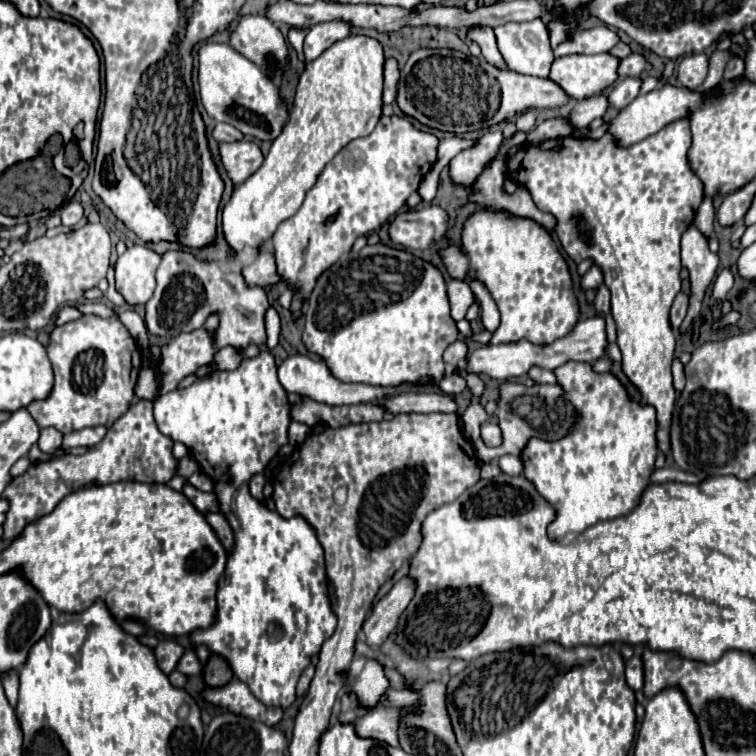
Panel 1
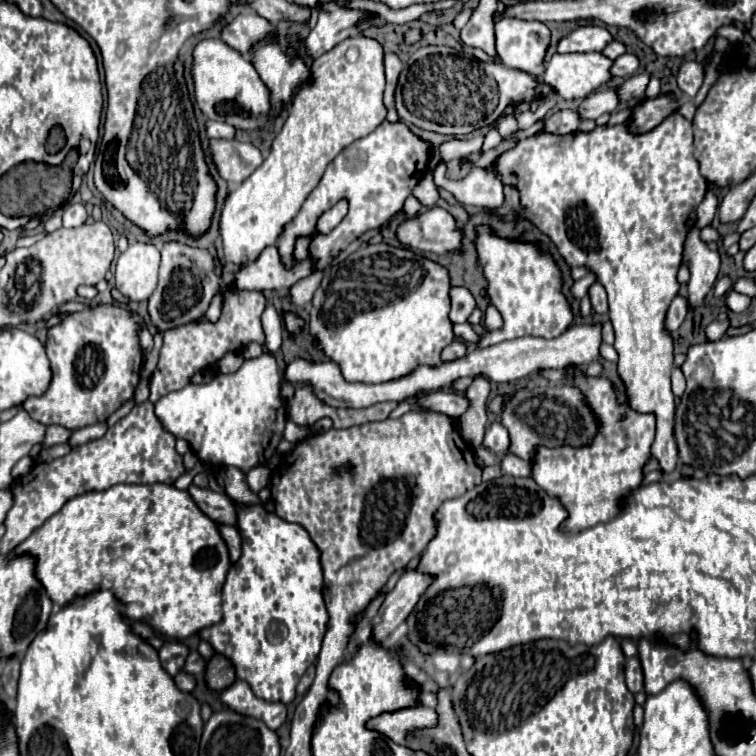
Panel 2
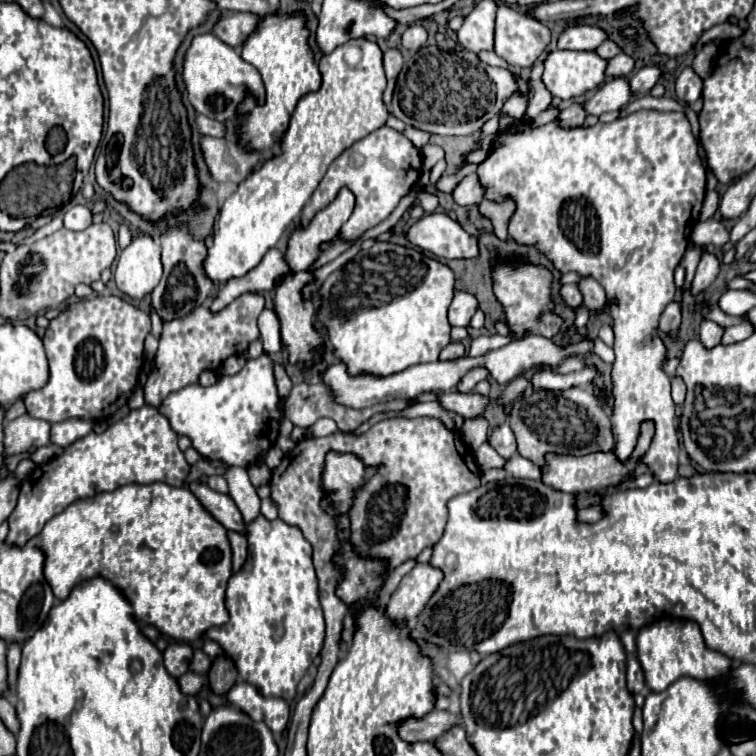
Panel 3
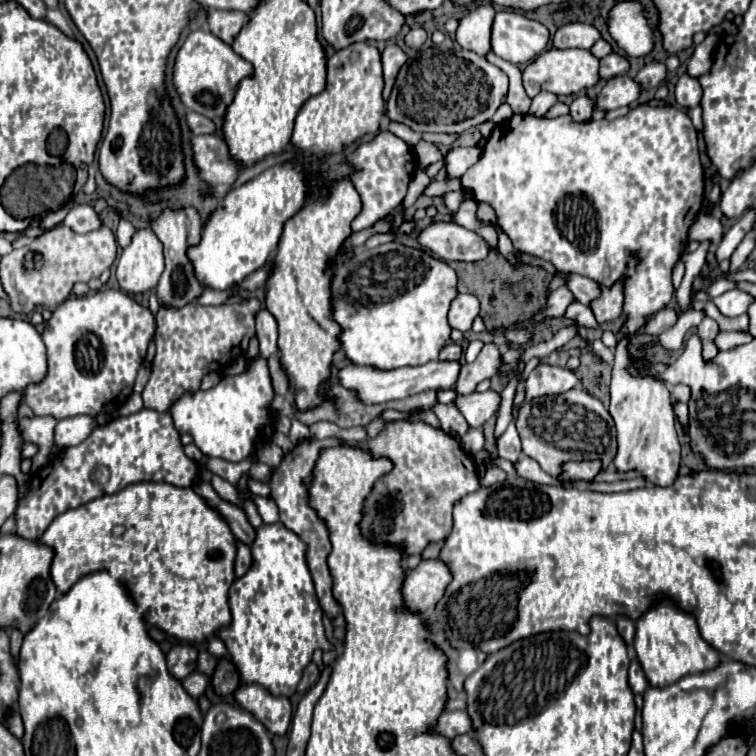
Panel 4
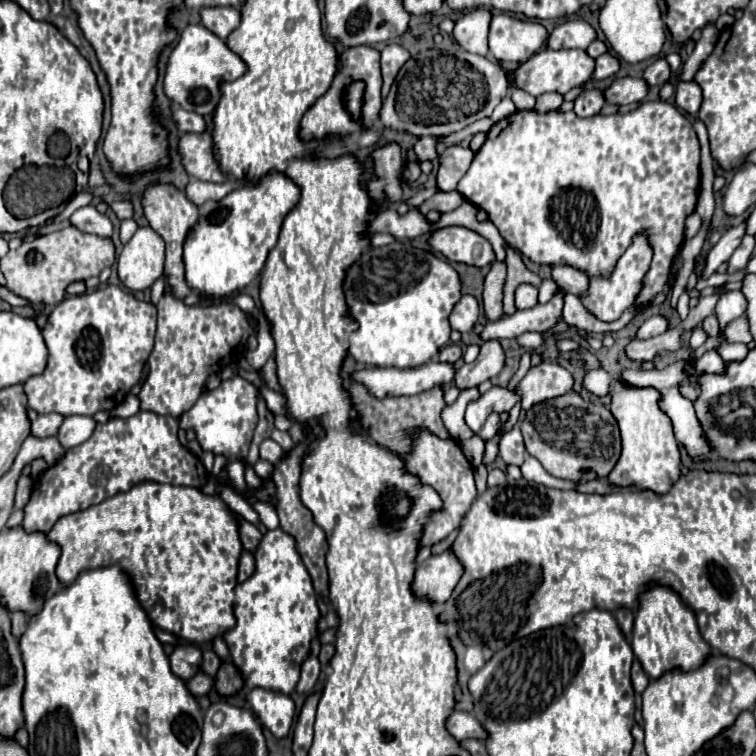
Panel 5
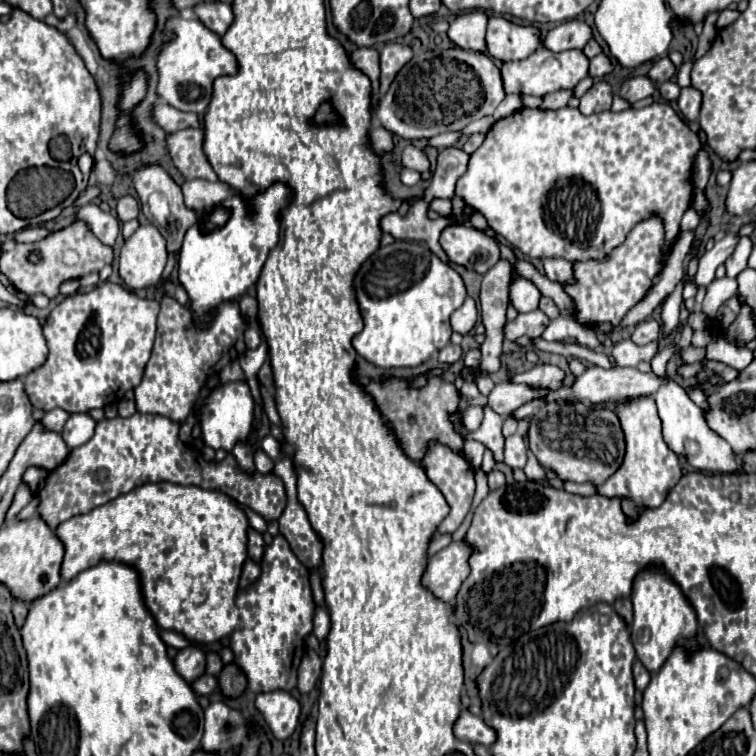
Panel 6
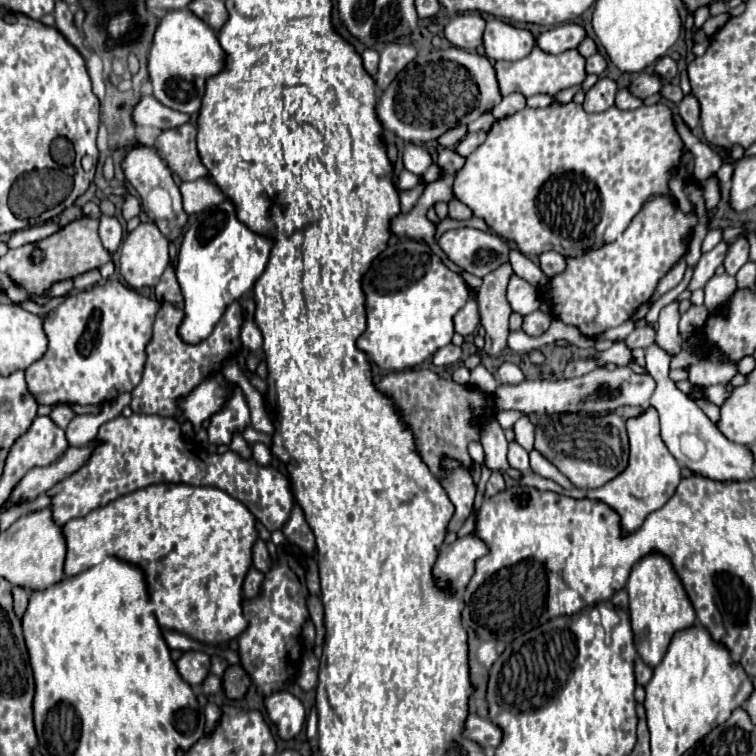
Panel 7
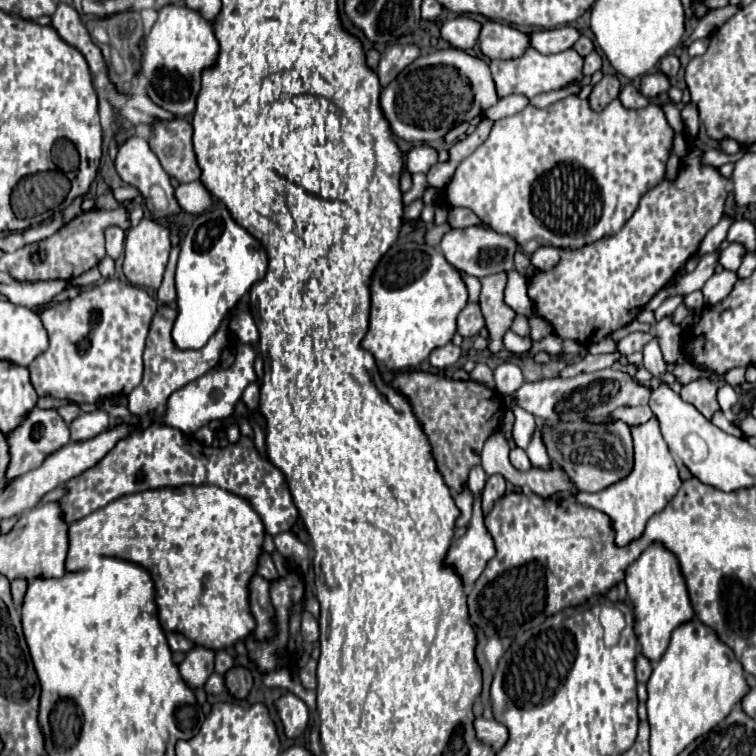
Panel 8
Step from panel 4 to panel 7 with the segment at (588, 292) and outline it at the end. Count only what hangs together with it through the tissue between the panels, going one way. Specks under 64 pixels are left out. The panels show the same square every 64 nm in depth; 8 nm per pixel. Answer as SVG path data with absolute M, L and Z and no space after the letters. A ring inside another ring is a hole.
M544 252L540 254L540 268L548 278L554 278L566 270L566 258L558 252Z

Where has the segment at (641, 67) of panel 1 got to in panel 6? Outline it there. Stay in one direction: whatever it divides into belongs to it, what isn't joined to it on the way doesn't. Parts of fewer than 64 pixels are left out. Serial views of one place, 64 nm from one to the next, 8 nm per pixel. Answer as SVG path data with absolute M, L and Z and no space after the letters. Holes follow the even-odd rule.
M598 54L590 60L590 76L592 78L602 78L602 76L610 74L612 70L614 70L614 66L606 54Z

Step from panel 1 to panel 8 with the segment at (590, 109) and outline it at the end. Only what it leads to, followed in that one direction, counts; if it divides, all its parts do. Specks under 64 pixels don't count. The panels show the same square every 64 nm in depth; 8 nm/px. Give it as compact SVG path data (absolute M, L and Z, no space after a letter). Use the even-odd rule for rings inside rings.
M662 72L644 74L640 80L640 94L644 94L646 98L654 98L658 94L664 94L664 92L668 92L668 88L670 88L670 82Z

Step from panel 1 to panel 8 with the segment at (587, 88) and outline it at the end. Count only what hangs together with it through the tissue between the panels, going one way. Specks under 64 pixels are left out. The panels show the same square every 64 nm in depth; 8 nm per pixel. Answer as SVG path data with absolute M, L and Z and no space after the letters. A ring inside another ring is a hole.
M530 46L526 50L526 54L516 60L492 60L490 70L492 70L500 98L508 96L508 94L524 94L526 98L532 98L536 94L560 90L560 88L570 86L572 82L580 82L582 80L582 64L584 64L584 58L572 48L564 50L560 54L546 56Z

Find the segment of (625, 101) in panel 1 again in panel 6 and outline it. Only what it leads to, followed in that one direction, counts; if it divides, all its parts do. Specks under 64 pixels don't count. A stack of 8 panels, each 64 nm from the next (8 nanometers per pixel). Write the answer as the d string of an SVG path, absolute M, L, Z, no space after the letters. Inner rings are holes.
M666 56L660 58L658 62L654 62L652 68L648 70L648 78L650 78L656 86L660 86L662 82L670 80L672 76L674 76L674 64L672 64Z

